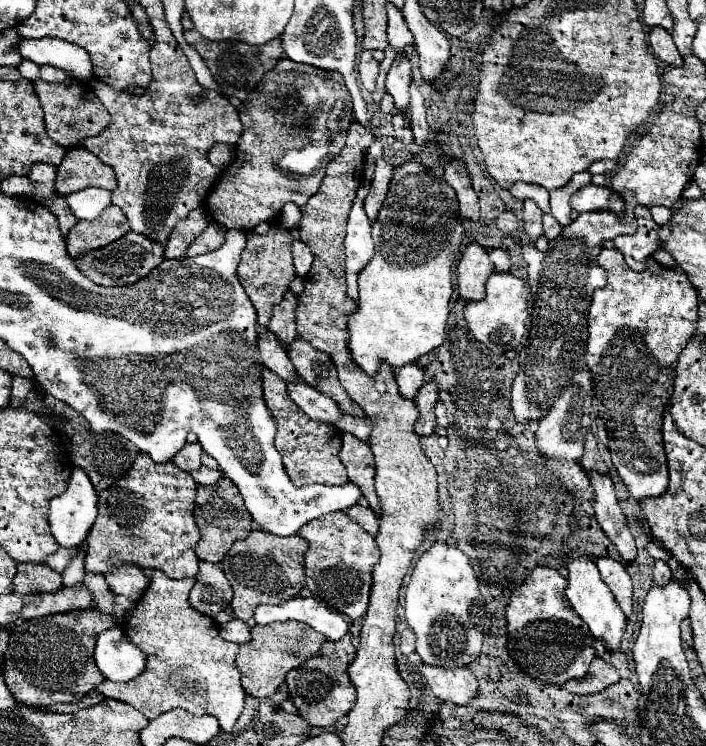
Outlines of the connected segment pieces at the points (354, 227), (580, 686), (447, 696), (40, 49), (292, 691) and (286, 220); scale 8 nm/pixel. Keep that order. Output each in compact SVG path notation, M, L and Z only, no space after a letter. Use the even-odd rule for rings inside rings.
M367 155L367 167L363 171L364 179L357 191L357 197L353 201L353 209L347 221L347 237L345 237L345 257L347 257L347 293L355 301L359 299L357 293L357 275L359 271L371 261L375 245L371 239L371 223L365 215L363 201L367 197L370 189L370 182L373 179L373 169L375 163Z
M595 657L589 665L589 671L583 679L571 679L565 683L565 687L571 691L571 693L577 693L577 695L589 695L589 693L597 693L597 691L603 691L605 687L613 685L619 681L619 673L617 669L603 661L601 657Z
M421 663L419 665L425 673L425 681L431 687L431 691L443 699L451 701L455 705L467 705L477 695L477 681L475 675L469 671L469 667L459 667L453 671L445 671L439 667L431 667ZM471 679L471 681L469 681ZM465 693L465 697L463 697Z
M57 37L23 39L19 43L19 53L25 59L35 61L37 65L47 63L47 65L67 71L73 77L95 77L93 61L89 53L79 45L67 43Z
M345 637L341 641L327 641L319 657L313 657L305 661L301 667L289 671L287 675L289 697L297 707L299 715L309 725L329 727L351 711L351 705L355 703L355 687L347 677L347 665L353 661L353 657L355 657L355 645L351 643L351 639Z
M287 203L280 214L280 225L285 229L298 227L302 218L301 209L295 203Z

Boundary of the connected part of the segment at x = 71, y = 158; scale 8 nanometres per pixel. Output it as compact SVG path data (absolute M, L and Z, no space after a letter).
M75 147L65 153L63 163L57 167L55 189L59 195L67 195L81 191L83 187L103 187L113 191L117 179L111 165L99 161L99 157L85 147Z

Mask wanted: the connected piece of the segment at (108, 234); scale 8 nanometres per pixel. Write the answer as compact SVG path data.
M109 205L97 219L79 221L71 227L67 235L67 251L77 257L85 251L103 247L129 231L129 221L117 205Z

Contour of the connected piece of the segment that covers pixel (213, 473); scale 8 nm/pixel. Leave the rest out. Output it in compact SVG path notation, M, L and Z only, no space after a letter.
M201 465L197 471L191 473L193 479L199 483L199 485L215 485L219 481L219 477L223 475L219 469L209 469L205 465Z

